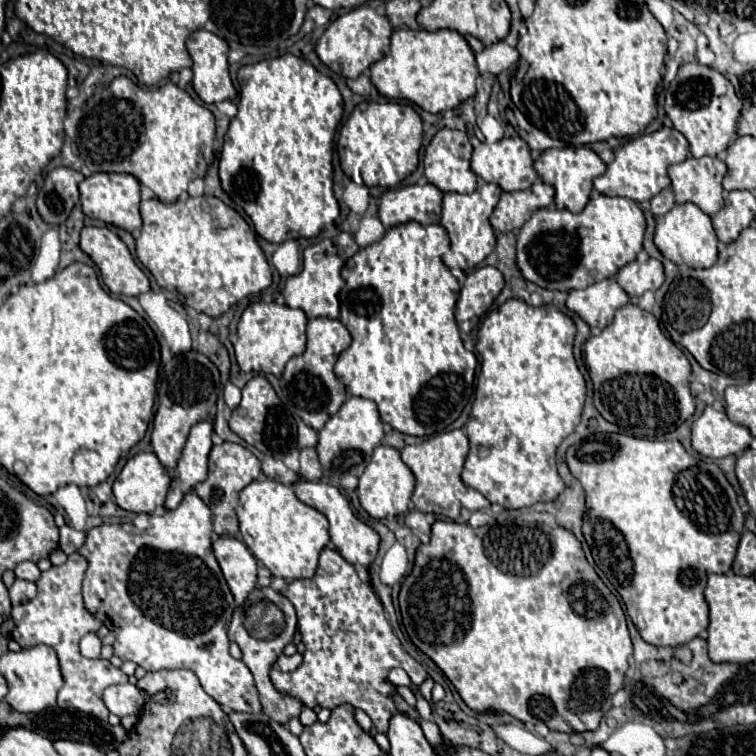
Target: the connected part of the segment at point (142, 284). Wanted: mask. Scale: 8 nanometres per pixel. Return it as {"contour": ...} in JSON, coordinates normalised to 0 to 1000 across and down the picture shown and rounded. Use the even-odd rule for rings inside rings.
{"contour":[[[111,300],[108,311],[106,311],[106,327],[130,351],[138,374],[143,377],[143,382],[151,390],[161,388],[161,390],[169,390],[169,393],[183,393],[185,388],[193,388],[198,382],[198,369],[180,351],[180,345],[175,343],[175,335],[167,327],[167,321],[146,300]]]}

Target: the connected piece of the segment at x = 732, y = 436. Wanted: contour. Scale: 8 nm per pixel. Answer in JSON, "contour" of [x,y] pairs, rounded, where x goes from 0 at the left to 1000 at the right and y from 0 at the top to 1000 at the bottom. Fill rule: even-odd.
{"contour":[[[934,538],[915,560],[915,591],[931,604],[963,604],[981,599],[995,583],[984,562],[968,560],[958,544]]]}

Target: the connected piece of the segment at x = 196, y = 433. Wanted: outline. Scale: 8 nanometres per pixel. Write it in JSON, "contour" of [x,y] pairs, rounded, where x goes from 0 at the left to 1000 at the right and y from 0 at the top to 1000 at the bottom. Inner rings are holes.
{"contour":[[[267,557],[265,562],[257,562],[246,591],[241,597],[241,604],[233,615],[228,642],[220,657],[217,671],[230,673],[238,668],[241,657],[257,647],[265,636],[270,636],[272,623],[275,623],[275,599],[280,594],[280,557]]]}

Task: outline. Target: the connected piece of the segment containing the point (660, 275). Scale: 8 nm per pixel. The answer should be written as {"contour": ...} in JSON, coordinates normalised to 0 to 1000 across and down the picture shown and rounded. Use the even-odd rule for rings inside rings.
{"contour":[[[862,340],[854,348],[836,345],[817,358],[815,372],[833,393],[847,393],[852,385],[868,385],[878,374],[878,353]]]}

